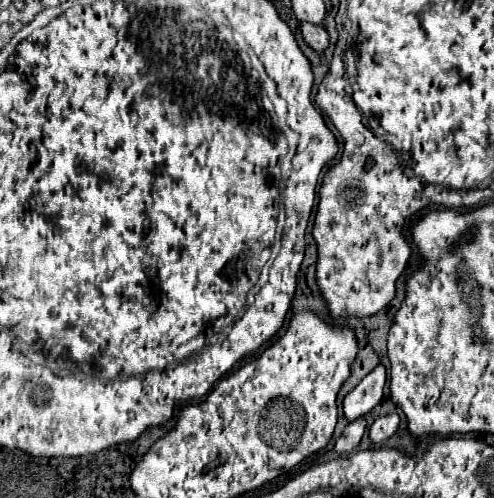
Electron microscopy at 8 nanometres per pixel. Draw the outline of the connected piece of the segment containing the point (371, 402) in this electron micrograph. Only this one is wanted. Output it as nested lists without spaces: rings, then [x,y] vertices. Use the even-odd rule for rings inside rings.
[[[375,367],[351,393],[343,399],[343,411],[349,421],[355,421],[363,415],[367,415],[381,399],[383,399],[383,387],[385,387],[385,367]]]

